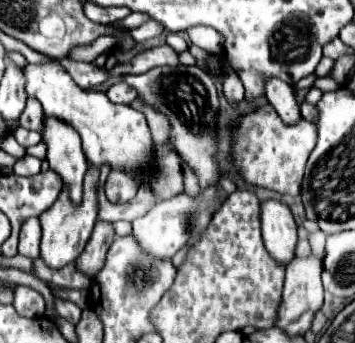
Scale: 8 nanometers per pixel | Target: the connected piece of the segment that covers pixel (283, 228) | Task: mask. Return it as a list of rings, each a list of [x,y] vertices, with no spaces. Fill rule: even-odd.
[[[266,199],[260,205],[260,223],[262,223],[262,237],[268,253],[288,265],[294,259],[296,247],[296,221],[288,205],[278,199]]]

